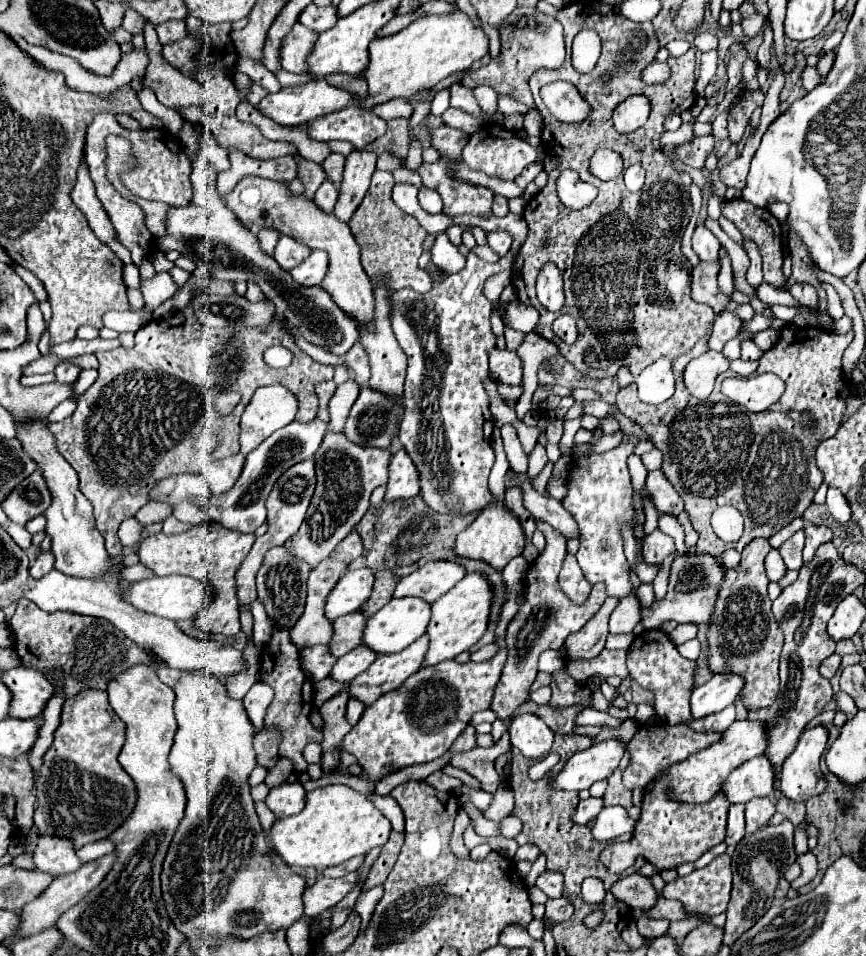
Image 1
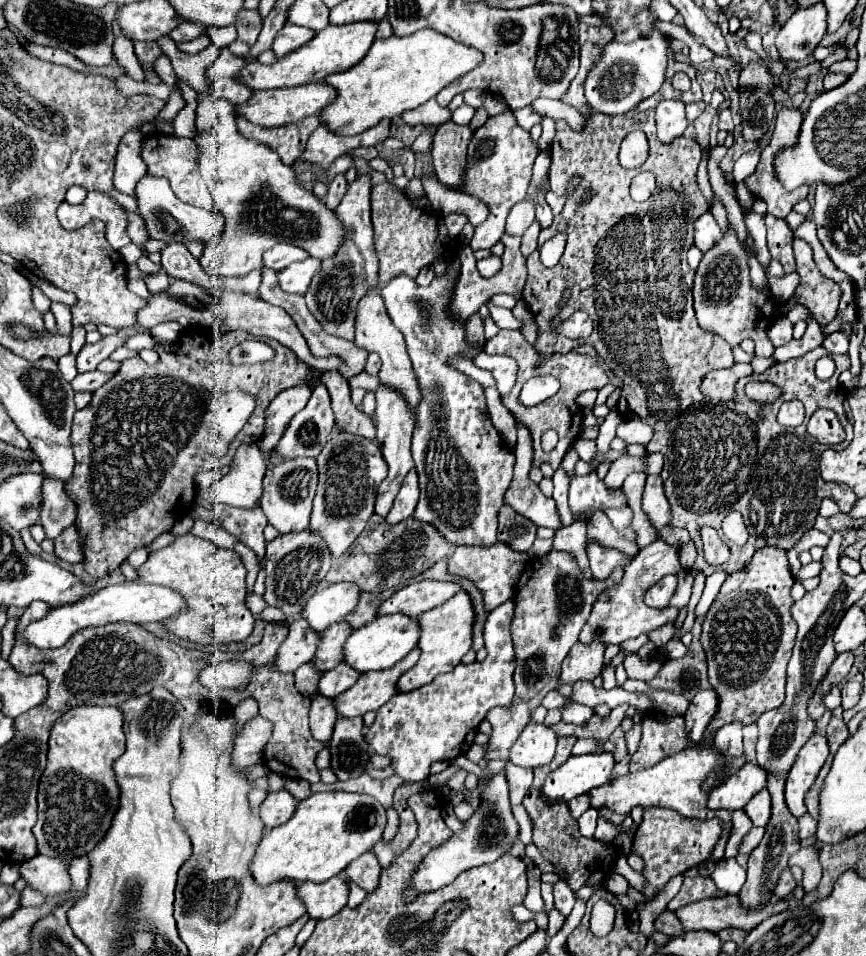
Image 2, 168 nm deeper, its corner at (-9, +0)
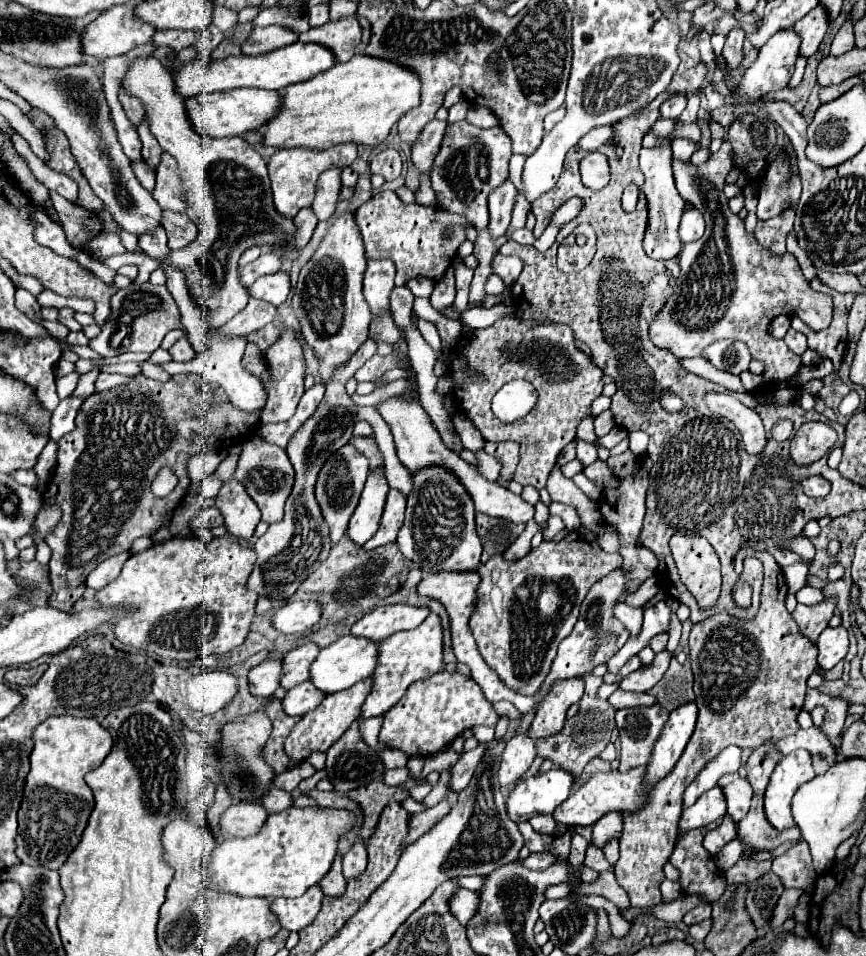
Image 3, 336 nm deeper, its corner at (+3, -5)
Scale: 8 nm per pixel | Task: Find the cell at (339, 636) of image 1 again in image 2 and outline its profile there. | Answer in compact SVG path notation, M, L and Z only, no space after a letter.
M345 620L331 624L323 634L321 634L321 642L317 648L317 654L313 658L315 666L319 672L327 672L331 668L335 668L337 664L341 664L341 648L345 646L345 640L351 636L353 626Z

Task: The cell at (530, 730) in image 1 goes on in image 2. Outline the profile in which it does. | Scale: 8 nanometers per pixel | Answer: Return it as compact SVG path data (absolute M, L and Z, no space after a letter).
M529 722L511 748L511 760L527 768L545 766L553 760L555 746L557 746L557 736L549 726Z

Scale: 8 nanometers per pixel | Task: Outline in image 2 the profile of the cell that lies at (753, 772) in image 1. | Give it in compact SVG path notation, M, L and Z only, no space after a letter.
M745 764L737 774L727 778L711 796L707 806L709 808L725 808L725 810L739 810L765 788L767 772L759 764Z

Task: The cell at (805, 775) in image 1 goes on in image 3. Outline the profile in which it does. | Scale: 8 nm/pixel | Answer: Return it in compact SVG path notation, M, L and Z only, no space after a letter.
M797 749L777 763L769 779L763 803L765 817L775 829L785 831L795 825L791 815L791 799L799 785L811 781L813 777L815 773L811 765L811 755L805 753L805 749Z

